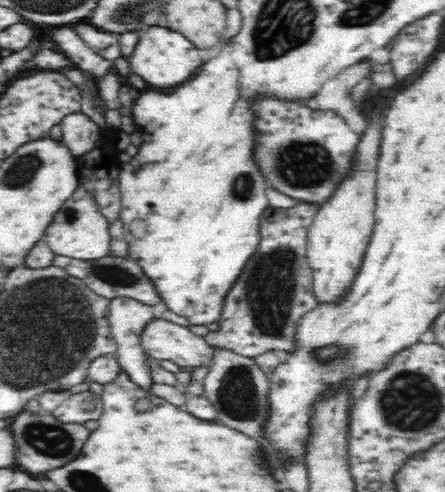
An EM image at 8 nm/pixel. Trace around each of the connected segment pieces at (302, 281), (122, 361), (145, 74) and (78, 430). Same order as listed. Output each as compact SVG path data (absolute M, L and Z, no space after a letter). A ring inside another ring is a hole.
M298 202L286 209L269 206L262 213L261 245L228 293L218 329L203 337L208 345L228 348L252 359L268 351L289 350L295 321L318 303L307 257L308 231L317 210L314 204Z
M120 296L109 299L108 316L106 319L109 321L109 329L117 342L117 352L119 366L125 368L131 378L134 378L136 382L140 383L144 390L149 390L149 386L152 383L150 375L148 375L148 363L146 363L147 356L144 355L144 351L140 349L140 330L154 319L154 312L152 311L152 305L140 302L136 298L130 298L129 296Z
M148 26L148 30L140 36L130 56L130 66L132 66L132 72L136 72L140 78L148 82L147 85L170 88L180 82L187 82L190 76L198 72L198 68L202 66L199 49L190 40L184 38L180 32L174 32L162 26Z
M20 412L10 424L10 432L16 434L15 451L18 452L18 464L28 468L30 472L46 472L56 467L64 466L80 454L81 448L90 434L82 424L60 422L52 414L32 414Z

